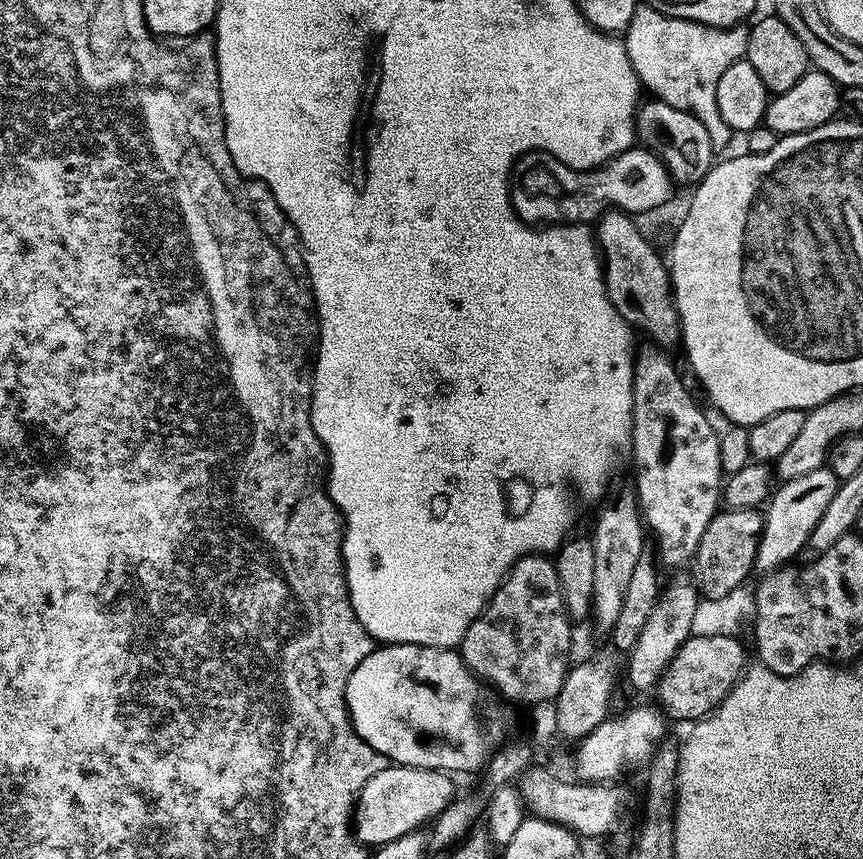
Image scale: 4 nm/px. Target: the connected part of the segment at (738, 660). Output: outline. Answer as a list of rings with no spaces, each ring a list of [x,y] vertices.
[[[690,635],[680,645],[656,684],[661,702],[659,705],[669,719],[672,717],[676,720],[693,720],[694,722],[703,719],[712,708],[721,703],[746,666],[744,648],[738,640],[735,635],[710,637]]]

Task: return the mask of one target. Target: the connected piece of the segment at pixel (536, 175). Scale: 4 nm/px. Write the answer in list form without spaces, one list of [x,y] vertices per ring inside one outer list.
[[[525,152],[512,165],[510,177],[512,207],[528,222],[563,222],[583,224],[601,215],[594,198],[596,188],[587,170],[566,166],[548,152]]]

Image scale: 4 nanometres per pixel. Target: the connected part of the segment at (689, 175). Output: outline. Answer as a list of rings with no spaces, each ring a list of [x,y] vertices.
[[[650,100],[637,111],[637,135],[647,147],[658,152],[675,183],[693,185],[703,180],[714,162],[714,149],[706,126],[692,112],[678,110],[664,101]]]

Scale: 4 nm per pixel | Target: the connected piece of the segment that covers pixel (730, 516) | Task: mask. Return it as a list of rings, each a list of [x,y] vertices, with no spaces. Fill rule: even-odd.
[[[731,508],[717,511],[716,516],[706,526],[702,542],[698,542],[694,565],[694,583],[699,595],[706,599],[721,598],[729,594],[739,583],[753,575],[756,562],[756,547],[759,545],[762,522],[759,511],[751,508]]]

